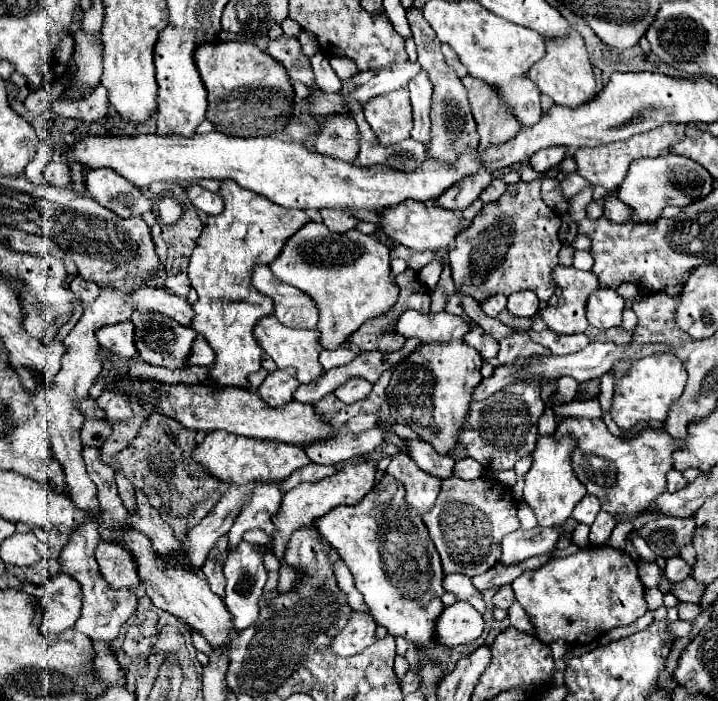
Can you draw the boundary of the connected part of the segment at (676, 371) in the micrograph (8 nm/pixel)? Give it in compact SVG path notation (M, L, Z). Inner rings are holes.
M673 355L648 356L633 362L627 376L615 378L615 396L611 406L613 422L623 432L635 428L641 422L651 422L651 420L663 422L669 412L669 404L673 404L673 400L681 396L685 388L685 380L687 380L687 372L681 360L677 360Z

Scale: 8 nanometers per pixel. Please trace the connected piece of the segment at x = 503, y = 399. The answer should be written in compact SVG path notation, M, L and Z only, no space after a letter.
M517 380L517 384L503 388L487 400L473 402L469 420L465 420L465 428L459 436L459 444L449 456L453 460L473 458L485 468L493 470L511 470L517 460L529 456L535 448L537 420L545 410L539 394L539 384L527 384Z

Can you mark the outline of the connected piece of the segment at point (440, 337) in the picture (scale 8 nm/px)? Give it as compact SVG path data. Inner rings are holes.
M407 310L397 320L395 332L403 338L417 338L421 344L451 342L469 332L469 322L447 312L421 314L417 310Z

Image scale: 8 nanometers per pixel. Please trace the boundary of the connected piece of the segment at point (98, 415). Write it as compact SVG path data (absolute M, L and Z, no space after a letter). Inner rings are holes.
M85 398L85 400L81 400L81 410L83 410L83 414L87 416L87 418L95 418L95 420L105 420L105 414L101 412L101 410L97 410L97 404L95 404L95 400L91 400L91 398Z

